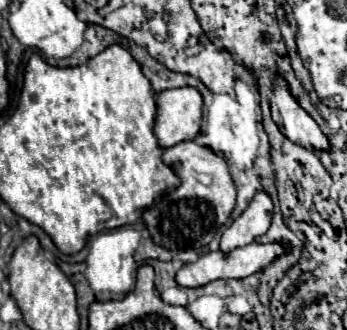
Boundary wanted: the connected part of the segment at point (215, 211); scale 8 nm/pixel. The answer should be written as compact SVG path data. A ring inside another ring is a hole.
M180 142L166 148L162 160L172 166L172 170L182 178L182 184L170 192L168 198L144 212L144 222L152 234L152 240L168 250L208 246L218 228L228 222L236 206L236 186L230 178L226 160L196 142ZM204 176L208 176L206 182Z

